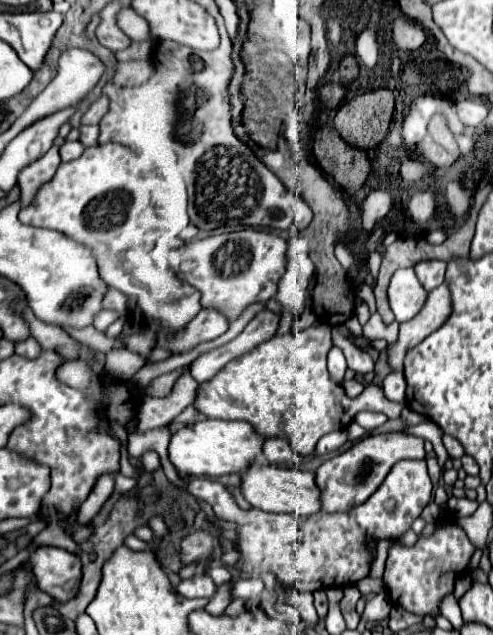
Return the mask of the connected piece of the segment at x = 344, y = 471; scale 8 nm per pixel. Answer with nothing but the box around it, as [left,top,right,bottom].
[314,433,424,513]

